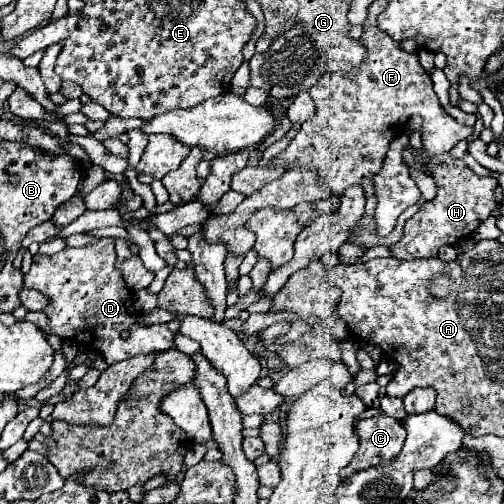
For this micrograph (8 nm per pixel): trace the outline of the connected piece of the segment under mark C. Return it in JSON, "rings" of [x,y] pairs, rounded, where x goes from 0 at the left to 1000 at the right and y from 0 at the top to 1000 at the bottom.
{"rings":[[[766,821],[714,833],[706,841],[706,857],[714,865],[714,889],[690,929],[679,933],[679,948],[690,948],[714,929],[734,929],[738,921],[778,913],[798,893],[806,869],[802,845]]]}

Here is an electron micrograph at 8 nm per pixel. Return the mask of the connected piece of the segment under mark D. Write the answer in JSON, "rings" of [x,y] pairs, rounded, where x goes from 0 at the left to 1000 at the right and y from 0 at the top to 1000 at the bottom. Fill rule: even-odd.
{"rings":[[[202,472],[167,492],[131,492],[107,508],[67,504],[60,540],[48,548],[48,567],[67,571],[95,587],[99,603],[87,611],[95,627],[87,667],[111,663],[123,675],[147,675],[210,710],[214,722],[254,714],[270,702],[302,702],[345,690],[345,663],[329,643],[278,647],[278,623],[266,611],[266,579],[246,563],[242,544],[226,532],[230,496],[226,476]],[[258,655],[254,675],[238,671],[238,659]]]}

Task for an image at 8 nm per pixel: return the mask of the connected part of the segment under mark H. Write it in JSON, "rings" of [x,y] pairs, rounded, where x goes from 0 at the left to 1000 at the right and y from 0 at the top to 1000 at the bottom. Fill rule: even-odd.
{"rings":[[[802,294],[802,306],[817,306],[817,333],[837,337],[853,345],[865,361],[865,393],[853,401],[841,401],[825,429],[817,429],[806,448],[798,472],[774,488],[774,508],[794,516],[813,512],[861,512],[873,496],[873,488],[893,484],[905,488],[917,472],[933,472],[937,460],[948,452],[956,437],[972,429],[972,421],[984,413],[980,397],[980,373],[988,365],[984,353],[956,353],[940,345],[917,317],[893,313],[893,306],[873,310],[849,310],[845,298],[821,302],[821,294]]]}

